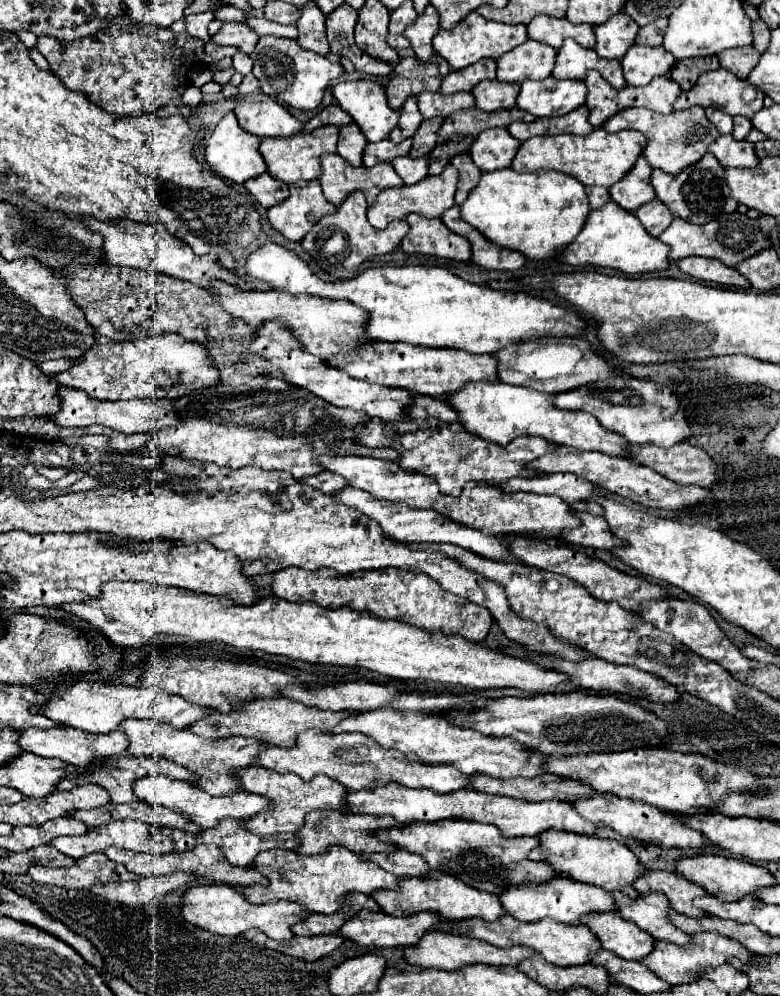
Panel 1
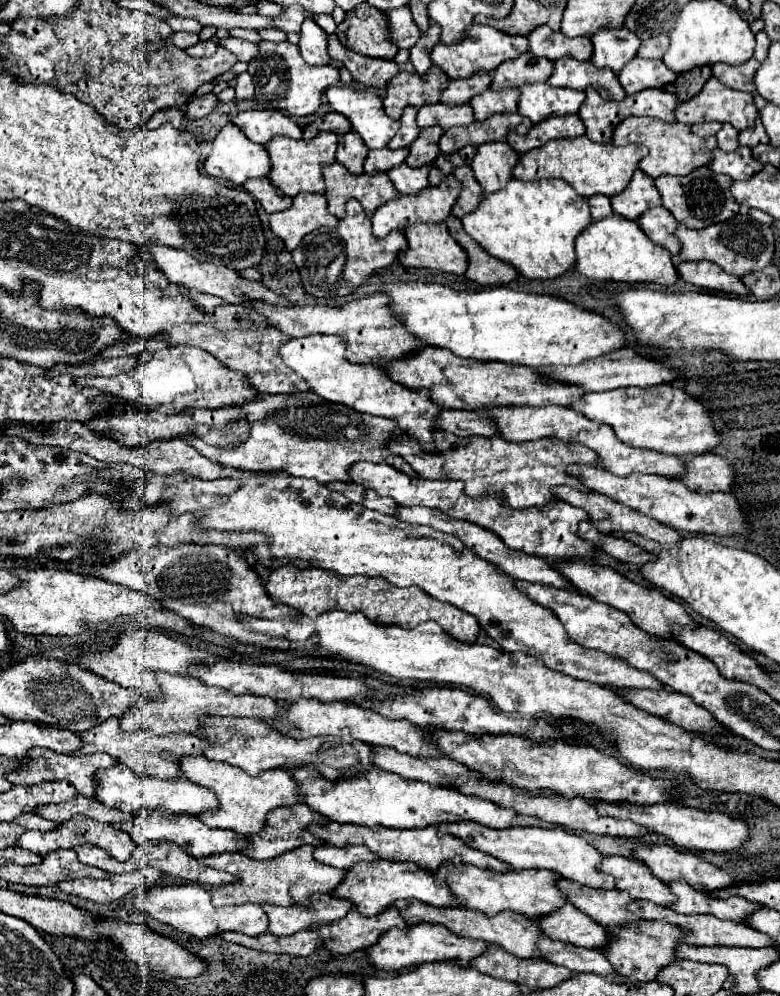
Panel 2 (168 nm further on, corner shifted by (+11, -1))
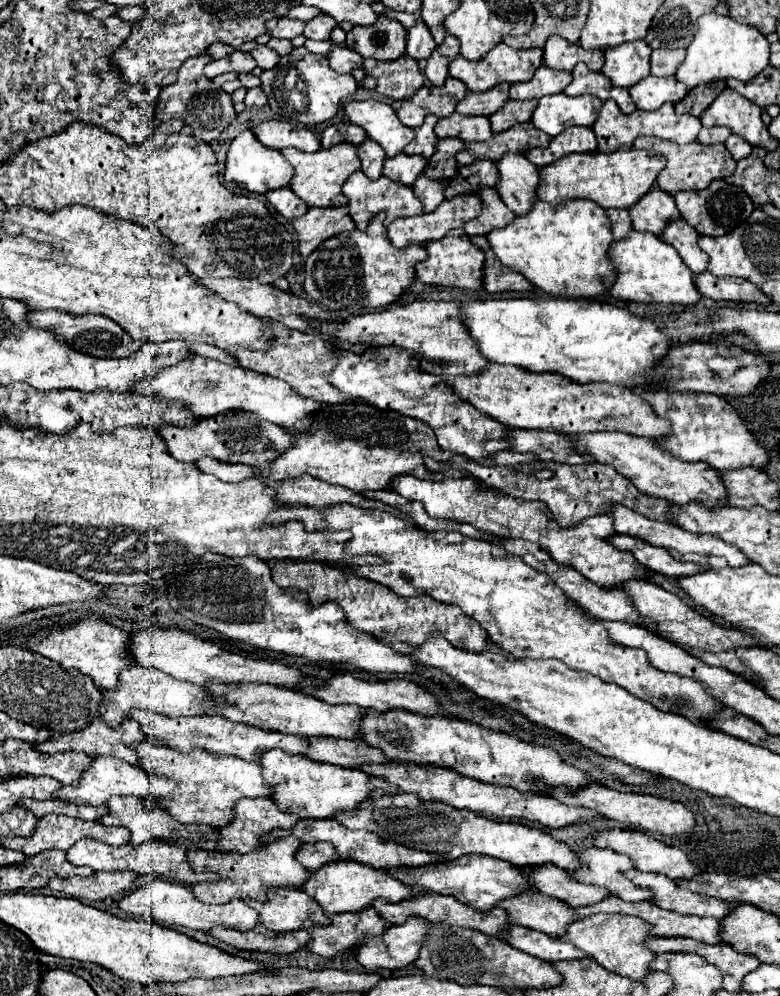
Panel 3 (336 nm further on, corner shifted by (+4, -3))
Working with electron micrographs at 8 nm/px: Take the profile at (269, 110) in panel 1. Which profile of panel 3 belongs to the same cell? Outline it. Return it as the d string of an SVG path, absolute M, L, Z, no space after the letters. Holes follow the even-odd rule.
M268 120L254 128L256 138L272 148L272 150L284 150L284 148L298 148L304 152L316 152L320 148L320 138L308 128L292 126L288 122Z

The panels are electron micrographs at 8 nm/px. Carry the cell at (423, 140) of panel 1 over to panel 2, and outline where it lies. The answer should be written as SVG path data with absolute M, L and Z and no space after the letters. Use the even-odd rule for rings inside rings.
M429 126L429 128L423 128L421 134L415 138L415 142L409 146L409 156L407 156L407 164L409 166L423 166L423 164L431 164L437 154L439 154L439 148L437 148L437 142L443 134L443 128L441 126Z

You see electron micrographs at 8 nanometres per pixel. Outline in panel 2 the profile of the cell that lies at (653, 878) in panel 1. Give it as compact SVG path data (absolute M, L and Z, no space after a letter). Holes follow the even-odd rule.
M605 856L599 864L599 870L611 874L615 878L617 890L627 890L635 900L651 900L665 908L671 908L675 902L675 894L639 860Z

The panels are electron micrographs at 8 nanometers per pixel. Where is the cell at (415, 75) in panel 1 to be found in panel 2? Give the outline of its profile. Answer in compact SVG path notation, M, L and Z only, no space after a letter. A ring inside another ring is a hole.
M431 66L427 74L417 74L417 72L405 72L401 70L393 80L389 80L385 88L385 98L383 98L383 108L385 114L399 120L401 112L405 106L423 106L423 104L433 104L439 102L441 90L449 84L447 74L443 74L441 68Z

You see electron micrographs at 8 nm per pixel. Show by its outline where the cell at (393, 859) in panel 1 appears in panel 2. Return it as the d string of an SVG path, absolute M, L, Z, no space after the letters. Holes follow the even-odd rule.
M323 844L323 846L315 848L315 858L321 864L335 866L335 868L345 868L345 870L349 870L351 866L355 866L359 862L377 862L379 860L379 856L373 854L365 846L337 848L337 846L329 846L329 844Z

